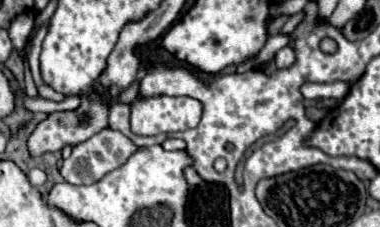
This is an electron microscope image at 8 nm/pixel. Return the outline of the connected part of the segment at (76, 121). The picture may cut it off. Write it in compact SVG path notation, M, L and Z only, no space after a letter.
M83 96L81 98L81 106L77 110L67 110L67 112L53 112L49 114L47 120L43 120L37 130L31 134L31 138L27 140L27 146L31 150L33 156L37 154L43 154L43 152L55 152L55 150L61 150L65 148L67 144L69 146L77 146L81 144L83 140L91 138L93 134L97 134L99 130L107 128L105 120L107 120L107 114L109 114L109 108L111 106L105 106L99 102L99 96Z

